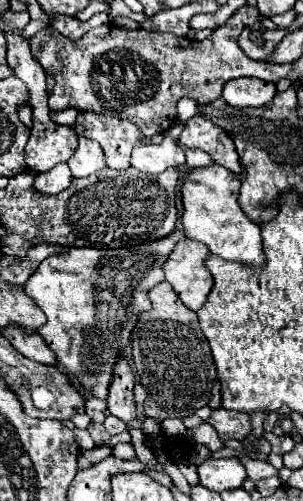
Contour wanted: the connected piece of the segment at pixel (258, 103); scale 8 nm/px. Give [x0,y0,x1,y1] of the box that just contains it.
[223,77,277,109]

